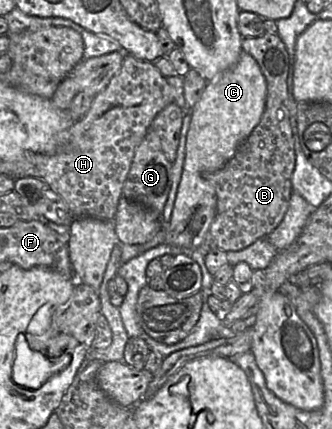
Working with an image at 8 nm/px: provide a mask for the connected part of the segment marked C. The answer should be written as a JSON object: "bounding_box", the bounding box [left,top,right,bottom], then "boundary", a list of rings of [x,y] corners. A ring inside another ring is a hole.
{"bounding_box":[164,50,266,250],"boundary":[[[242,50],[238,62],[217,74],[206,83],[198,102],[191,110],[191,122],[185,145],[185,160],[182,178],[168,224],[164,224],[165,244],[183,249],[195,250],[204,240],[217,212],[215,187],[203,178],[203,172],[214,173],[220,170],[236,153],[259,123],[266,105],[266,80],[255,59]]]}

